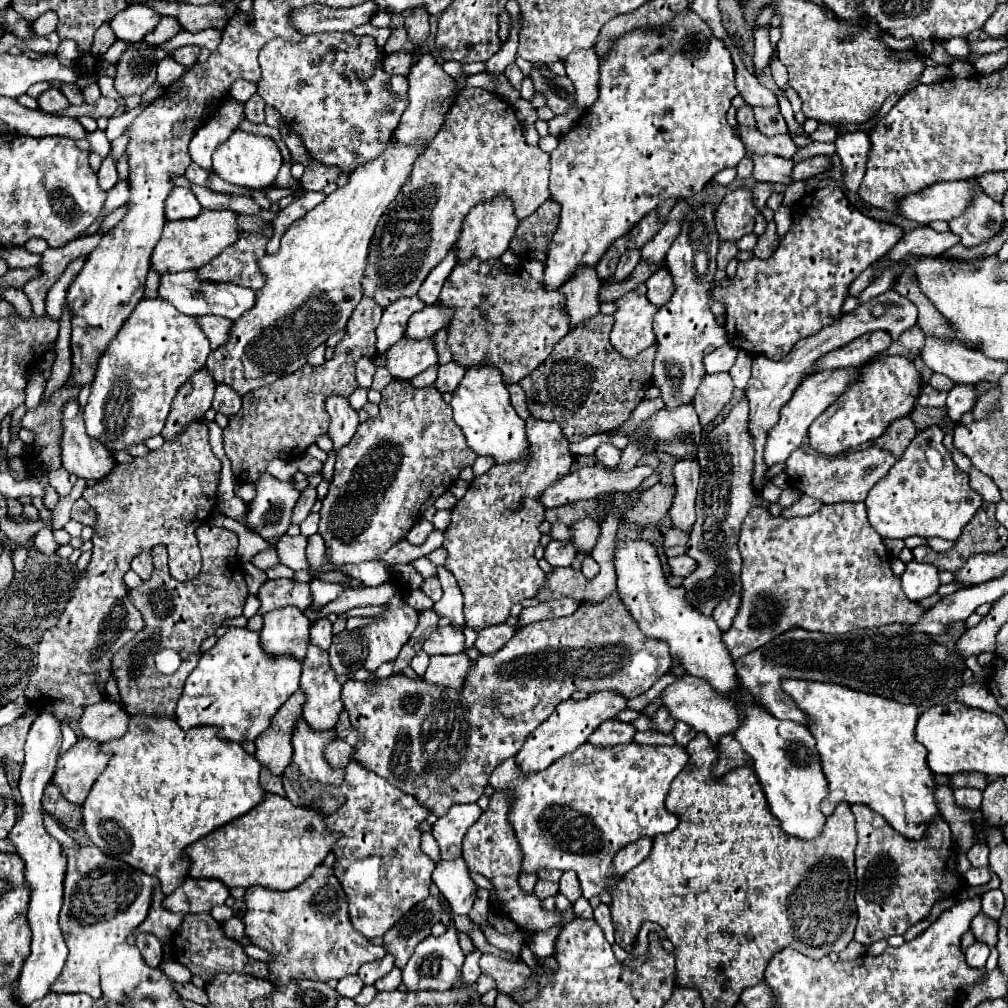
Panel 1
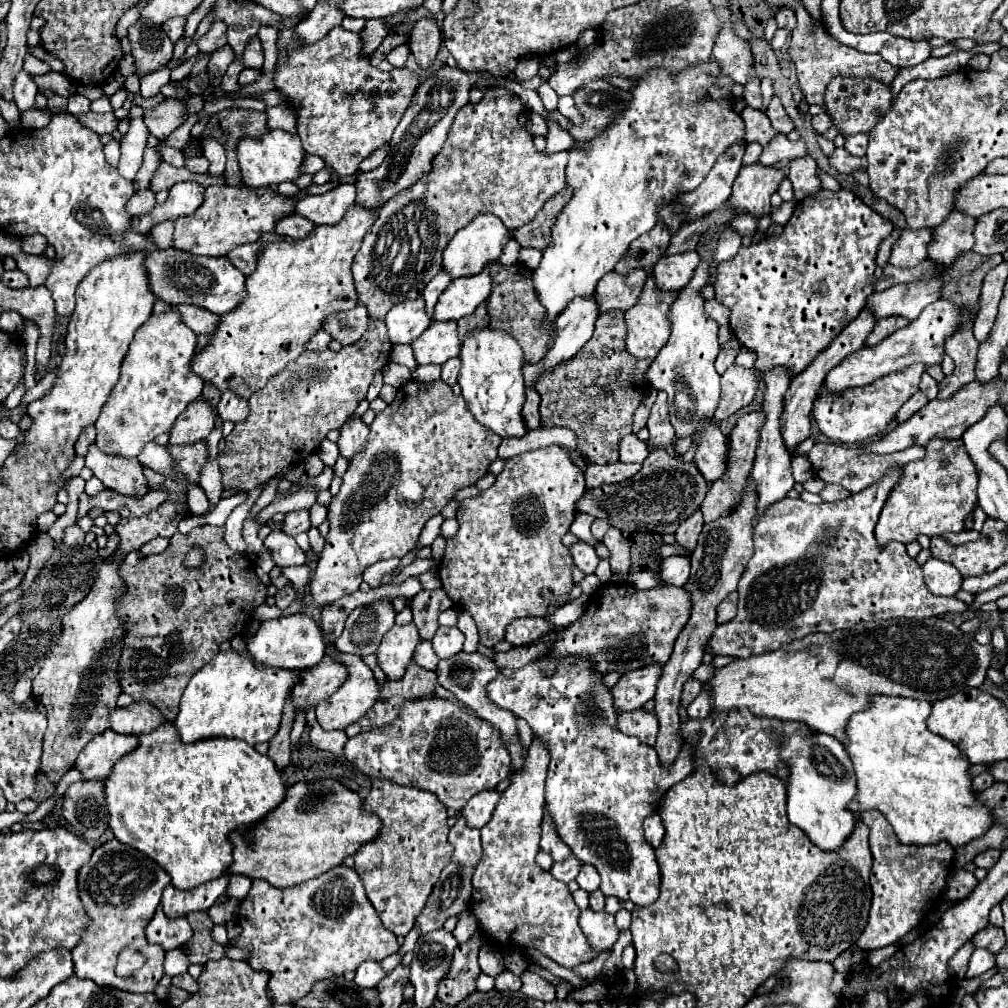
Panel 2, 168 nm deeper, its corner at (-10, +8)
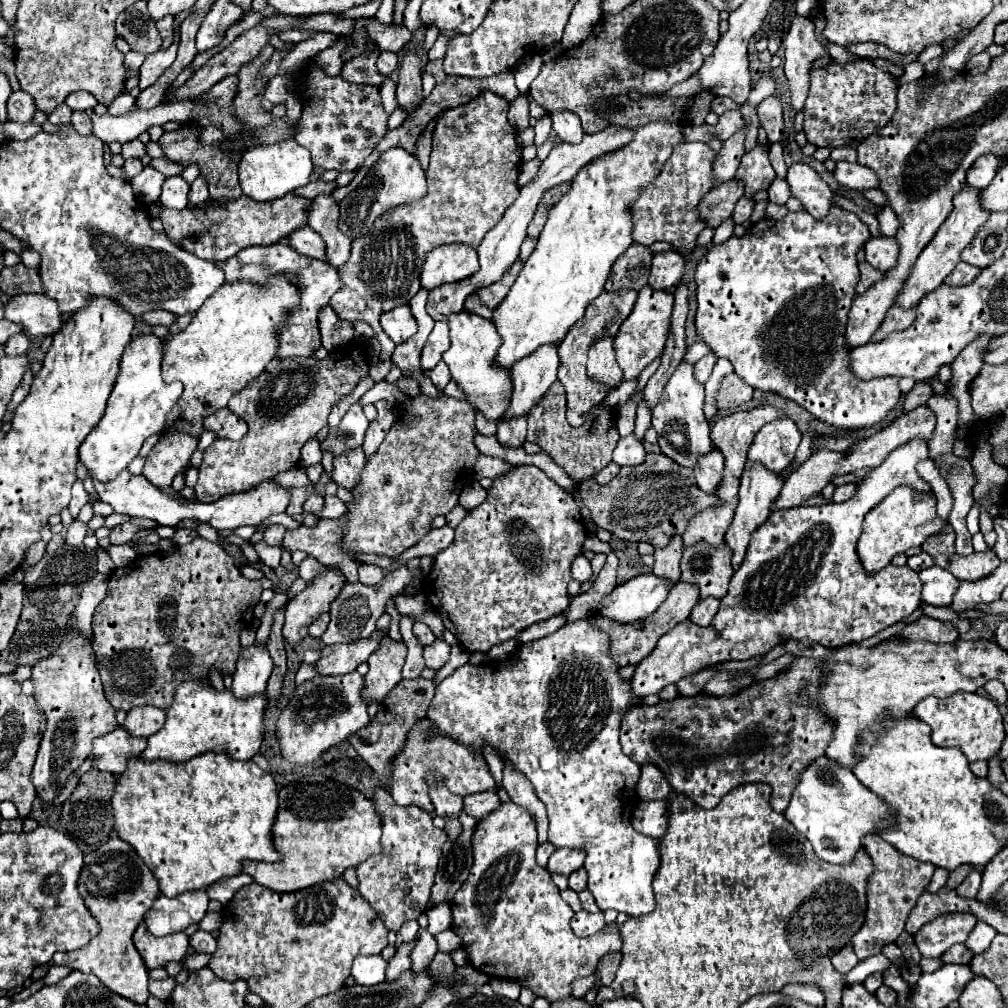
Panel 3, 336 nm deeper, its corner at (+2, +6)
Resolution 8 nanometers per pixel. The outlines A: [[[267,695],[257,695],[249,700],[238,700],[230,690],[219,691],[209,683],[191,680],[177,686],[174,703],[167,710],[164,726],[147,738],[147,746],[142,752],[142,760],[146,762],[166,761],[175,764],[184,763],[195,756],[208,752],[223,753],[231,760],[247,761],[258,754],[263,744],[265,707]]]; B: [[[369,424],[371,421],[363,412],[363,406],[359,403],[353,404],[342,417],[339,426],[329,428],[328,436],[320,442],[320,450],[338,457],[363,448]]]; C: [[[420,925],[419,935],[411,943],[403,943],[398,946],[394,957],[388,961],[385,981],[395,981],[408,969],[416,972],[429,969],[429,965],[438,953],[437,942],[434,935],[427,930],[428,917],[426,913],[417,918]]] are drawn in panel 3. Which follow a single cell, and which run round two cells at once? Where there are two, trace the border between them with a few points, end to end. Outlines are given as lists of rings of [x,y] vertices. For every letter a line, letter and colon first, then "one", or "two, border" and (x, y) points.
A: one
B: one
C: two, border (419, 935), (415, 946), (410, 952), (411, 968)

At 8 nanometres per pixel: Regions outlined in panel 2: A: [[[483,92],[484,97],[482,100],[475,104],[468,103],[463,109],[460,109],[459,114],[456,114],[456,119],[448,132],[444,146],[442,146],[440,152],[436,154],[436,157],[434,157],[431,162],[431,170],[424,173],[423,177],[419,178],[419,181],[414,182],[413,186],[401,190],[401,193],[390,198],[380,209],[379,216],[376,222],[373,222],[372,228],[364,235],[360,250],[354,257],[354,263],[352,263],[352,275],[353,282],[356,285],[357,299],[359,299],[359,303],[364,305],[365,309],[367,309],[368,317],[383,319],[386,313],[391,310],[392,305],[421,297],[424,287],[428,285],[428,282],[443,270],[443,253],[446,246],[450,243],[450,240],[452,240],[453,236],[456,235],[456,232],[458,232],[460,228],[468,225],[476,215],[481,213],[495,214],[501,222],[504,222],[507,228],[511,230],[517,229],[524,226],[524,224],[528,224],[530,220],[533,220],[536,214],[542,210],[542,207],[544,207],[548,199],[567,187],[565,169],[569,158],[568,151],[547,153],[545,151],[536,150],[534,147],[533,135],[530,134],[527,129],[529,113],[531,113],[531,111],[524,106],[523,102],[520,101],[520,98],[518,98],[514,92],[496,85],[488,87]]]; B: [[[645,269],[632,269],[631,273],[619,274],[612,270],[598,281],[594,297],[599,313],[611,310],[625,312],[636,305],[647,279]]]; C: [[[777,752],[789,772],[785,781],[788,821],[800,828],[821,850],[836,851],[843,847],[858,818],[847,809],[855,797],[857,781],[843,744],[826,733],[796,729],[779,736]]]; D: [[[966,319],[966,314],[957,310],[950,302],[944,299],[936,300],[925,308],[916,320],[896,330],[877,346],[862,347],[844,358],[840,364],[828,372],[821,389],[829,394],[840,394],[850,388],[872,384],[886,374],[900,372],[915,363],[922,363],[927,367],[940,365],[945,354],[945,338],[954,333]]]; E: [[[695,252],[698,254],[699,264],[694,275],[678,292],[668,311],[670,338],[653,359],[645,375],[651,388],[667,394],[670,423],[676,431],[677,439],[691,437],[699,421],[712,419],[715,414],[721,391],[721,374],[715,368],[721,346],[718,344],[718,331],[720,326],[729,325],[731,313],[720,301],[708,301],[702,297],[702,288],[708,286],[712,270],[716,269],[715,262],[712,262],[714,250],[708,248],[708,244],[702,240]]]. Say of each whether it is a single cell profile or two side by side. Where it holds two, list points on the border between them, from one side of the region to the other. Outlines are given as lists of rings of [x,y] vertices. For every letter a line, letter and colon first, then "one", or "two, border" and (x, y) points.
A: one
B: one
C: one
D: one
E: two, border (706, 300), (703, 304), (703, 311), (719, 326)

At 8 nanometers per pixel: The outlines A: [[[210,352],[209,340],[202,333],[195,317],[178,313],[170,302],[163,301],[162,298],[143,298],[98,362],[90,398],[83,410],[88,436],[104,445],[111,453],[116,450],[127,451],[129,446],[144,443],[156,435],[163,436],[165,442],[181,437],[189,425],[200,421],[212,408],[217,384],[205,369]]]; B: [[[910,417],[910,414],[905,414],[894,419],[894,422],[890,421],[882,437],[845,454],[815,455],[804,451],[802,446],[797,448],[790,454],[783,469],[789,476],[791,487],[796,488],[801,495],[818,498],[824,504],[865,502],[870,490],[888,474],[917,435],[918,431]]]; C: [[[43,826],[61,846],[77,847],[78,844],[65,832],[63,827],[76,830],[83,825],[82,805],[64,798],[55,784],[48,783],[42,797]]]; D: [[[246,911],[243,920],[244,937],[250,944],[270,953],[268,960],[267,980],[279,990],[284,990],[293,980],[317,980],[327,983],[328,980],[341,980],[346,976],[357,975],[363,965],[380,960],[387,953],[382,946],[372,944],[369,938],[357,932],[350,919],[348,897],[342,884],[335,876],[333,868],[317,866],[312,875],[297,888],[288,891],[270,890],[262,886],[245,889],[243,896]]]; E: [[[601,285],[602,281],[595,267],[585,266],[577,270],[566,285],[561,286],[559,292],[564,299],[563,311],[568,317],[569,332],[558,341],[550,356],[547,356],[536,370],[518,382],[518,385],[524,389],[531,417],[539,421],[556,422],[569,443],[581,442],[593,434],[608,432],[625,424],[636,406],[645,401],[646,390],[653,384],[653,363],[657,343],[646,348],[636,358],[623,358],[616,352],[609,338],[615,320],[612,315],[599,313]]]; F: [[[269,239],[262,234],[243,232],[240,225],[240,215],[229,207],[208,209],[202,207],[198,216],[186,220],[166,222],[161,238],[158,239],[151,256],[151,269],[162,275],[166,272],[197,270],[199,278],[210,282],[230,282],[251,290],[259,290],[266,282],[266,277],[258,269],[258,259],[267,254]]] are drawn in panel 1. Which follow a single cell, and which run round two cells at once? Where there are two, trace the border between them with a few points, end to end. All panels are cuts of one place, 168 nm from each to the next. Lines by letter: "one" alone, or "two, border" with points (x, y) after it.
A: two, border (204, 368), (198, 369), (173, 397), (161, 434)
B: two, border (873, 442), (886, 449), (898, 456)
C: two, border (43, 809), (53, 817), (62, 827)
D: one
E: two, border (599, 313), (588, 317), (575, 328), (569, 329)
F: two, border (242, 230), (231, 245), (196, 269)

